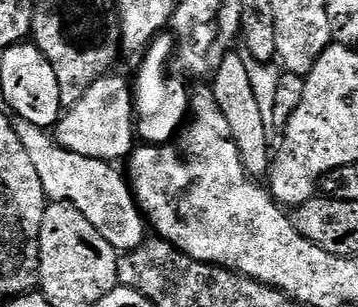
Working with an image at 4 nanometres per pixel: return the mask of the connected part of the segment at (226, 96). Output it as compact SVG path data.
M228 53L220 63L218 61L214 69L216 78L210 82L210 88L212 94L216 96L222 115L226 115L226 123L230 123L232 138L240 152L244 169L250 175L257 175L256 173L264 175L270 168L270 142L266 139L261 109L258 108L257 100L254 99L254 90L250 85L249 62L241 57L236 53Z

